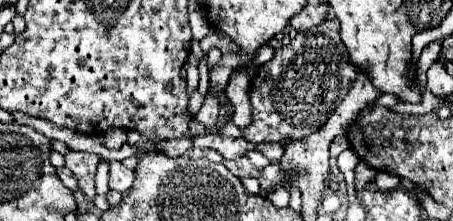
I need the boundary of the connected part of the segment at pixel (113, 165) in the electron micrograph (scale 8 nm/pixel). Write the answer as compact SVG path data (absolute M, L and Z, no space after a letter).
M110 161L108 175L110 175L108 187L112 191L118 191L118 193L128 191L132 187L132 183L134 183L134 171L130 171L128 167L124 167L120 161Z

